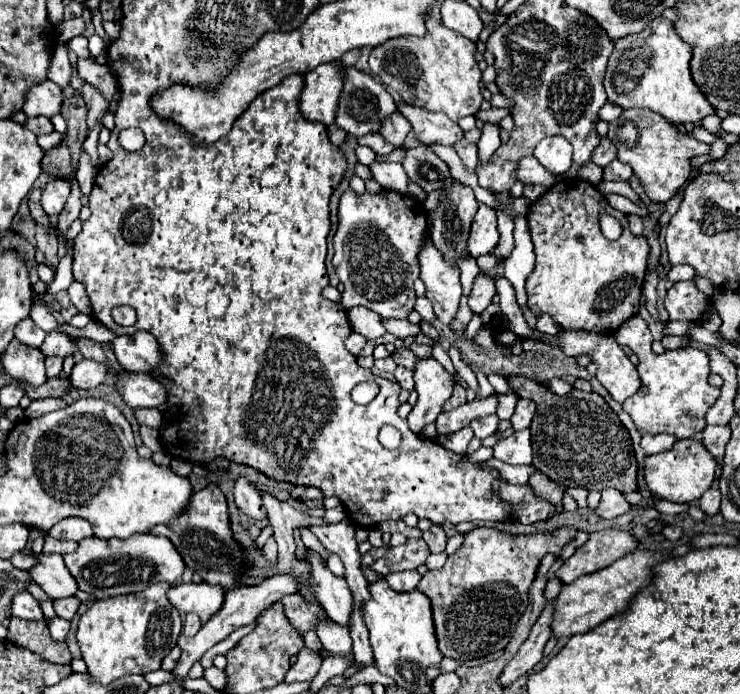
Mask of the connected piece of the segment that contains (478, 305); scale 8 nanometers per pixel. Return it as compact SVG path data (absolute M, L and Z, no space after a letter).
M479 274L479 276L475 278L473 290L471 290L471 294L469 294L469 308L471 308L475 314L483 312L483 310L491 304L491 298L495 296L495 284L491 284L491 280L493 280L493 278L483 276L483 274Z

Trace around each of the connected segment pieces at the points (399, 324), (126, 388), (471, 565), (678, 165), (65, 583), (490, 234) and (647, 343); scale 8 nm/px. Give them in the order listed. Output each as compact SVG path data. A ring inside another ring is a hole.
M383 318L383 326L387 328L387 332L395 334L397 338L407 338L407 336L415 336L419 334L419 326L411 324L409 320L395 320L395 318Z
M117 372L115 388L131 408L159 408L163 406L163 400L167 400L163 384L147 372Z
M473 528L467 532L461 548L447 558L445 566L425 572L417 584L431 600L439 652L455 660L475 660L501 652L527 608L527 592L541 558L549 552L559 556L561 548L575 534L573 528L533 536L511 536L495 528Z
M645 108L623 110L623 114L617 120L609 122L607 138L617 146L617 158L633 168L633 174L639 178L647 196L651 198L651 202L657 204L671 200L687 182L691 174L693 156L703 156L711 152L709 144L681 134L677 128L671 128L671 124L667 124L667 120L663 120L659 114ZM625 126L633 126L633 138L623 136L623 132L627 132Z
M31 552L31 556L37 560L37 564L33 568L29 568L31 580L35 584L39 584L45 594L49 594L53 600L75 596L75 592L77 592L75 580L71 580L71 576L63 564L63 556L43 554L43 552L41 554Z
M479 204L477 214L473 216L469 240L467 240L467 252L471 258L477 258L481 254L489 254L499 242L499 230L497 230L497 214L493 208Z
M635 314L613 334L619 346L629 346L639 356L639 378L641 388L623 402L623 410L631 416L641 434L673 434L675 438L693 438L705 428L705 412L720 396L720 388L707 384L709 358L701 350L685 346L673 352L655 354L651 350L651 332L645 320Z

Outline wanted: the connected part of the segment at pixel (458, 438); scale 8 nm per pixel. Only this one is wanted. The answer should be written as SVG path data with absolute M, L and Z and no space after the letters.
M461 428L459 432L453 432L453 434L445 436L445 438L437 436L435 442L441 444L445 450L451 450L455 454L465 454L471 438L473 438L473 430L471 428Z

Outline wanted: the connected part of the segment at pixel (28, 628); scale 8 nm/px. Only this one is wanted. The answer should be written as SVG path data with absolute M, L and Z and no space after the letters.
M11 618L11 624L7 628L7 640L19 648L25 648L33 654L39 654L47 662L53 664L69 664L71 654L67 650L65 642L57 642L49 636L45 620L19 620Z

